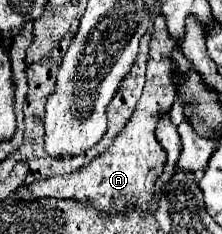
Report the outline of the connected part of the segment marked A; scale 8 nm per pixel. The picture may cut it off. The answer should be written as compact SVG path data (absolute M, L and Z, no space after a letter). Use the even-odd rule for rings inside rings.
M157 16L155 24L153 24L151 50L149 50L149 60L147 60L145 90L143 90L137 110L129 118L127 126L121 130L121 134L115 138L115 142L107 148L107 152L93 158L83 170L69 174L69 176L55 176L55 178L47 178L47 180L39 180L39 182L31 184L29 188L31 188L33 196L87 202L93 208L97 208L99 212L107 212L113 216L123 212L129 206L139 208L139 210L151 208L153 194L155 194L155 182L165 168L165 152L155 138L155 126L161 120L161 116L171 110L171 104L175 102L175 94L177 94L173 78L171 78L173 46L175 46L175 42L167 34L163 16Z

